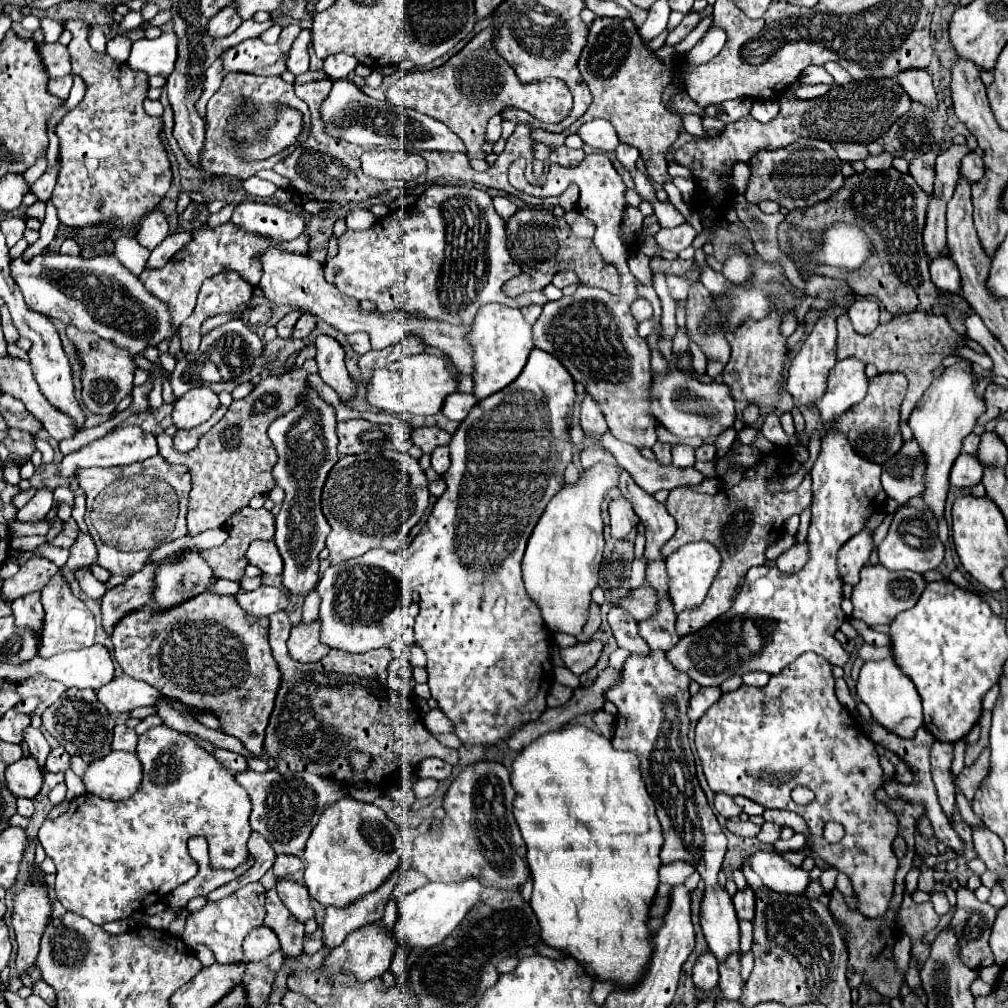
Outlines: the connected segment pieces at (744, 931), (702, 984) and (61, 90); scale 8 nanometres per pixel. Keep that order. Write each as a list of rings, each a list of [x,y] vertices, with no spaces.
[[[741,921],[741,951],[747,953],[753,945],[753,925],[749,921]]]
[[[711,951],[703,953],[695,967],[693,967],[693,981],[699,989],[703,991],[713,991],[717,987],[717,981],[719,981],[719,971],[717,971],[719,963],[717,959],[711,955]]]
[[[67,75],[67,77],[59,77],[59,79],[51,79],[51,81],[49,81],[49,93],[51,93],[51,95],[55,95],[55,97],[59,97],[59,99],[67,99],[72,85],[72,75]]]

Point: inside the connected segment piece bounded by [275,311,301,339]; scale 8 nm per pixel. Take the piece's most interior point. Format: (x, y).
(285, 326)

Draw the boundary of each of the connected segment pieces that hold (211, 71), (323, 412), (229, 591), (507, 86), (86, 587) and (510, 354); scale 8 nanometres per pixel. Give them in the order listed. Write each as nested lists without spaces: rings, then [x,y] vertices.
[[[217,59],[217,61],[207,69],[205,91],[203,91],[201,101],[197,101],[197,111],[201,111],[201,117],[203,117],[203,119],[205,119],[205,105],[207,105],[207,101],[211,99],[211,95],[219,89],[221,79],[223,79],[223,63],[221,63],[221,59]]]
[[[309,385],[305,389],[305,395],[297,401],[295,409],[291,409],[287,415],[279,417],[271,427],[269,427],[269,437],[277,449],[279,461],[273,467],[273,477],[277,481],[279,487],[285,489],[285,501],[281,505],[281,511],[277,515],[277,531],[275,531],[275,545],[283,557],[285,569],[283,569],[283,587],[291,593],[291,595],[307,595],[309,591],[315,589],[317,581],[319,581],[319,551],[325,547],[325,537],[329,535],[329,523],[325,521],[323,513],[321,513],[321,491],[323,491],[323,483],[331,471],[331,467],[339,461],[337,455],[337,433],[335,433],[335,411],[331,405],[327,405],[325,401],[321,401],[321,397],[317,395],[317,391]]]
[[[218,579],[211,587],[210,592],[217,595],[236,595],[239,591],[239,583],[227,579]]]
[[[487,27],[481,33],[477,33],[463,47],[463,51],[453,55],[445,65],[441,65],[437,69],[431,69],[431,71],[411,71],[411,73],[405,73],[395,85],[391,85],[387,89],[387,93],[385,93],[387,101],[397,105],[397,107],[415,109],[419,113],[425,113],[425,115],[445,123],[453,133],[457,133],[463,139],[463,143],[467,147],[469,159],[483,159],[485,157],[485,153],[481,151],[481,145],[485,143],[483,141],[483,133],[485,133],[487,121],[493,115],[499,115],[505,107],[523,109],[523,111],[531,113],[533,117],[537,117],[537,119],[541,119],[545,123],[559,123],[561,119],[565,119],[565,115],[569,115],[569,109],[573,107],[573,97],[571,97],[569,89],[565,87],[565,83],[559,81],[559,79],[545,79],[545,81],[537,81],[537,83],[523,83],[523,81],[519,81],[519,77],[515,75],[513,67],[509,63],[505,63],[505,59],[493,47],[493,39],[495,39],[495,27]]]
[[[81,569],[81,571],[77,571],[75,577],[77,577],[81,589],[83,589],[89,597],[93,597],[95,601],[101,601],[101,597],[103,597],[105,591],[107,591],[107,587],[105,587],[103,583],[99,583],[99,581],[93,577],[93,573],[91,573],[89,569]]]
[[[489,303],[479,309],[475,321],[473,321],[473,331],[467,335],[467,341],[471,343],[475,351],[475,397],[485,399],[509,383],[513,383],[519,373],[523,371],[527,357],[533,349],[531,341],[531,325],[523,319],[519,309],[503,307],[497,303]]]

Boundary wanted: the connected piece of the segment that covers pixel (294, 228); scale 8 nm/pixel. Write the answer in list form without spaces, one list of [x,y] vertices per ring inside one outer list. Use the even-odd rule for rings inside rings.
[[[243,201],[235,209],[231,220],[245,231],[259,233],[277,243],[295,239],[299,233],[305,231],[305,221],[301,213],[281,209],[273,203]]]

